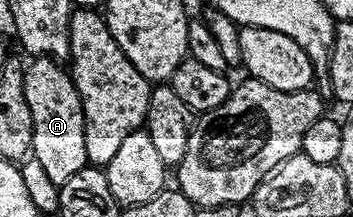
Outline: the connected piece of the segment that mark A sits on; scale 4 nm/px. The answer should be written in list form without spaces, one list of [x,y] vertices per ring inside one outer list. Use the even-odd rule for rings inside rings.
[[[36,56],[24,67],[26,104],[30,104],[30,116],[34,116],[31,157],[42,164],[43,171],[57,187],[66,184],[74,172],[89,165],[84,131],[84,102],[71,73],[60,66],[63,65],[55,58]]]

